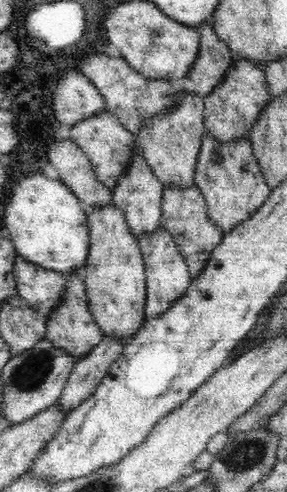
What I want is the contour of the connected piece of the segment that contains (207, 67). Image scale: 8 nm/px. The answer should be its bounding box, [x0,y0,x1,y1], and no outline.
[179,21,236,98]

